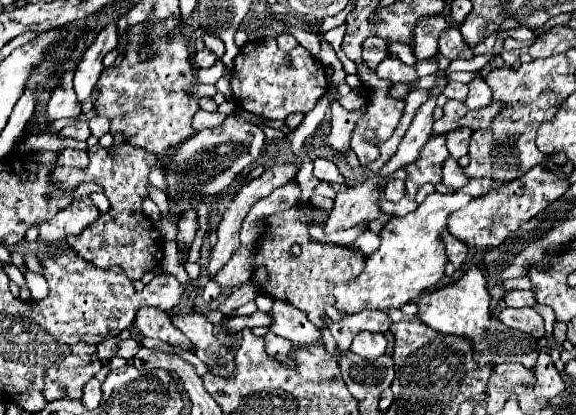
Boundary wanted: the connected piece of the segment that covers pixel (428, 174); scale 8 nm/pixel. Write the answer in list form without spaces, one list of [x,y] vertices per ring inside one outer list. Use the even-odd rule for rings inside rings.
[[[434,136],[428,140],[428,144],[422,148],[416,162],[408,164],[406,170],[406,198],[414,200],[418,188],[422,184],[440,184],[442,182],[442,166],[446,158],[450,156],[446,150],[446,138]]]

